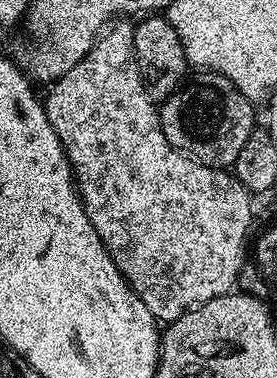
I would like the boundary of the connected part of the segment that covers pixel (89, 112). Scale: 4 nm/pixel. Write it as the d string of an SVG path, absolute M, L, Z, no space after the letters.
M116 19L105 28L104 32L97 37L92 45L92 50L87 53L80 62L66 75L62 75L51 86L48 97L43 98L44 110L50 119L50 127L58 135L58 139L64 148L64 154L68 156L68 162L72 165L72 176L76 182L76 192L80 195L80 202L84 204L86 215L98 231L98 239L106 247L108 257L116 266L118 271L128 280L129 285L150 307L150 315L154 315L157 322L171 323L176 321L184 313L189 313L192 309L197 309L210 299L218 299L222 295L233 292L236 276L240 273L240 268L244 265L244 240L248 237L248 228L252 225L252 201L244 185L231 172L223 169L211 169L209 165L203 165L201 161L193 161L186 153L180 153L162 135L160 126L160 114L157 106L148 97L148 92L144 86L144 81L140 78L138 63L134 55L134 31L135 24L128 19Z

